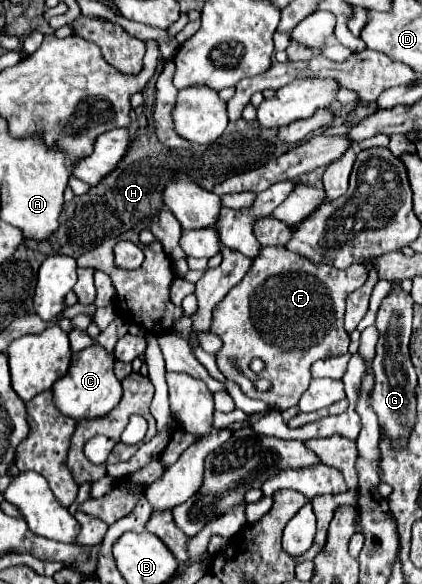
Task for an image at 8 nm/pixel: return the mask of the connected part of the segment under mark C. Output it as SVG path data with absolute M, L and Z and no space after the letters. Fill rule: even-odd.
M91 345L75 355L65 377L53 385L53 401L57 409L73 419L95 419L107 415L121 399L121 381L113 373L115 355L101 345Z

